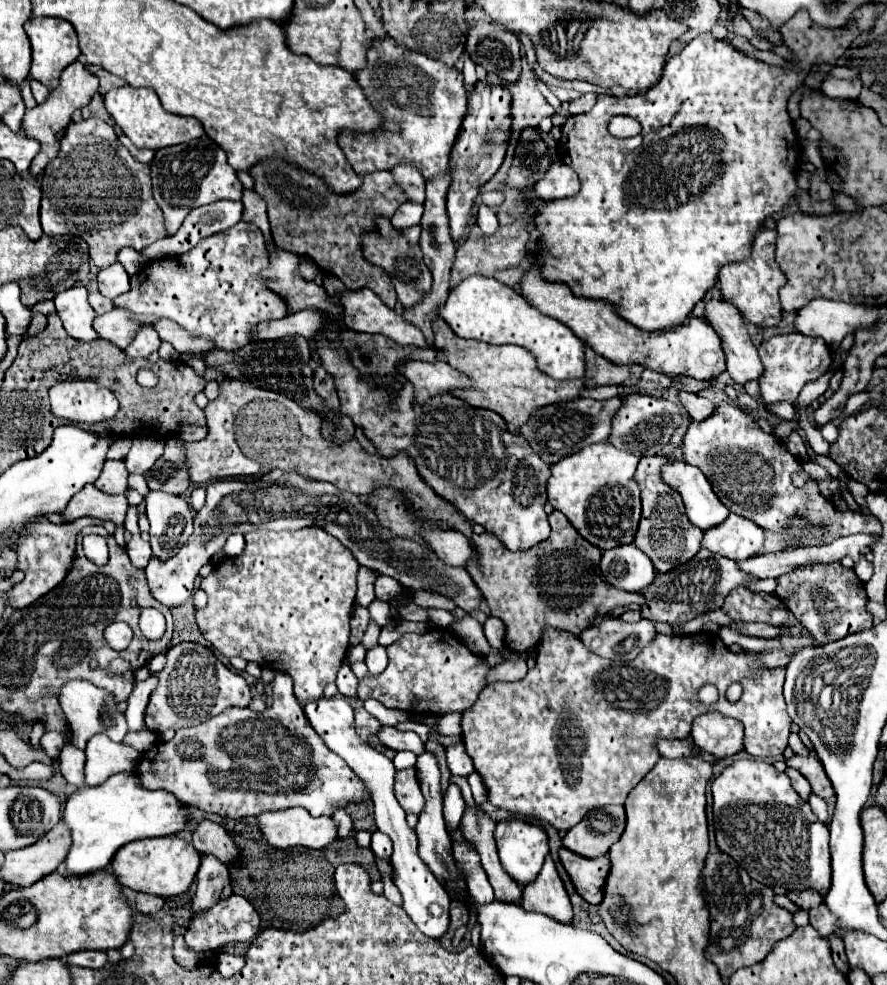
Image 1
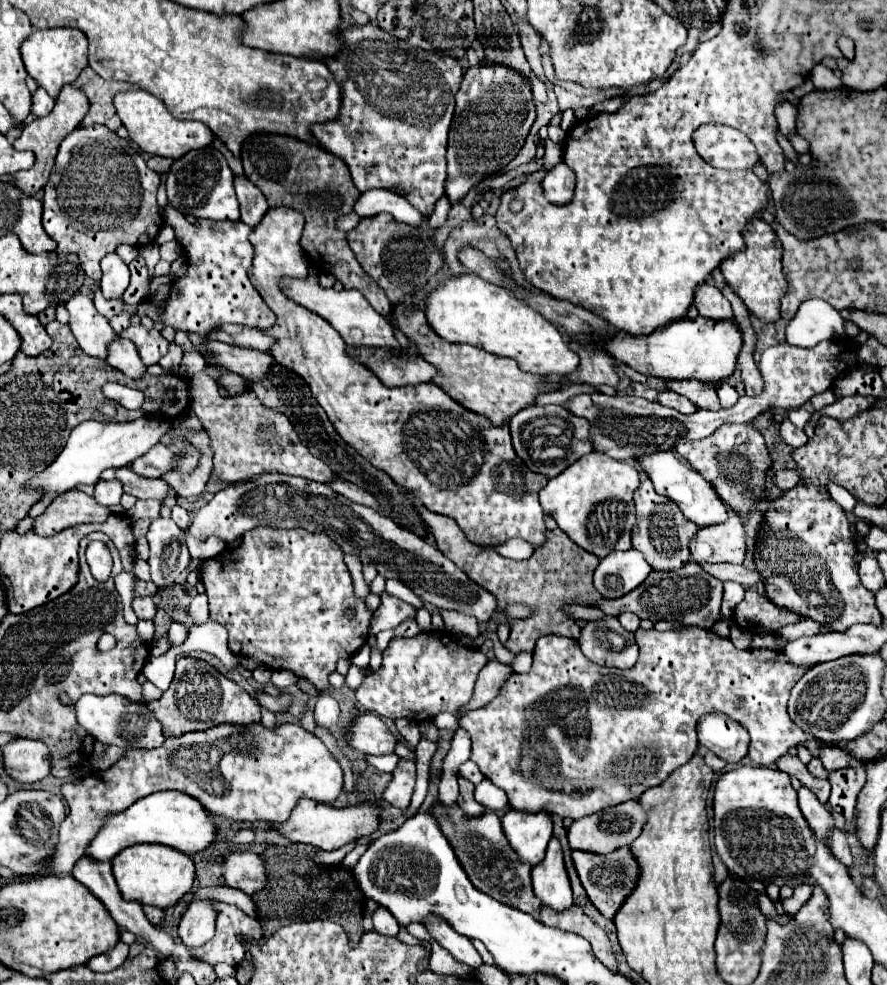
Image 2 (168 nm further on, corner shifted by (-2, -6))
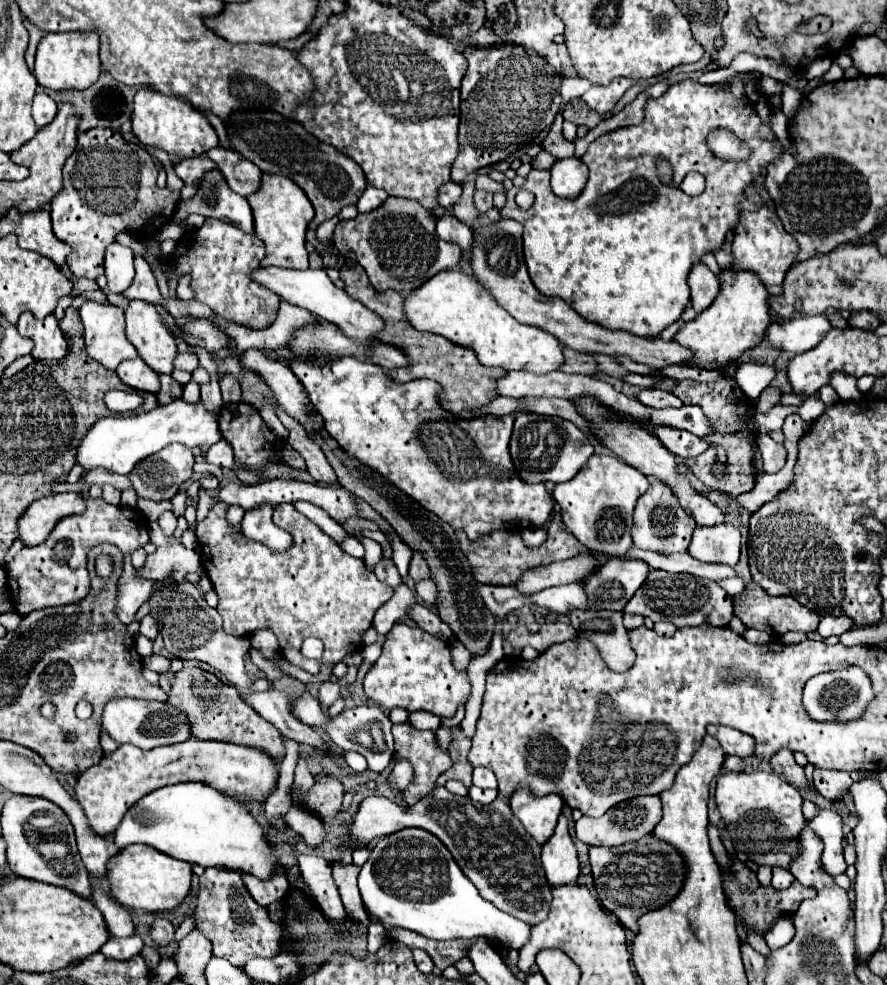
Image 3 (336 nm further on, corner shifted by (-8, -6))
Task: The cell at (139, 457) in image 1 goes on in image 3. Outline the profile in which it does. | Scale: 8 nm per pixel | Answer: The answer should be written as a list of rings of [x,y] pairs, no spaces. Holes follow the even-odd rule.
[[[171,444],[159,450],[159,454],[151,454],[151,458],[139,462],[129,478],[137,496],[161,502],[173,498],[179,484],[193,476],[193,464],[195,456],[191,448]]]

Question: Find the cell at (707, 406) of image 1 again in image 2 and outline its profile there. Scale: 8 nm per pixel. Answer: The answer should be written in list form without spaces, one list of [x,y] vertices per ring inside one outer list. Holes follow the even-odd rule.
[[[669,390],[659,392],[657,402],[663,404],[663,406],[667,406],[667,408],[673,408],[673,410],[677,410],[677,412],[681,412],[681,414],[691,414],[691,412],[697,410],[697,406],[695,406],[693,402],[689,402],[685,396],[675,394],[675,392],[669,392]]]

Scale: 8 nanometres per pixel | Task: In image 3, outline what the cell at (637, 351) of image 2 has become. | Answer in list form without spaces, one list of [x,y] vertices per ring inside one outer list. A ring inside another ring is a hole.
[[[731,268],[723,270],[719,274],[719,280],[721,292],[715,304],[711,304],[711,310],[705,310],[695,320],[685,322],[673,338],[695,354],[695,362],[689,362],[689,366],[717,370],[725,364],[737,362],[745,350],[751,350],[761,344],[769,326],[769,294],[755,274]]]

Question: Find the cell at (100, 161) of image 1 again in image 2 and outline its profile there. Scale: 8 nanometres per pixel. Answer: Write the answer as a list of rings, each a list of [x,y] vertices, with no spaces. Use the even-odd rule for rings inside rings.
[[[107,126],[75,128],[59,146],[57,162],[43,188],[43,228],[57,242],[57,254],[77,254],[83,272],[99,280],[99,262],[119,244],[149,246],[163,218],[157,204],[159,174],[153,172],[135,146]]]

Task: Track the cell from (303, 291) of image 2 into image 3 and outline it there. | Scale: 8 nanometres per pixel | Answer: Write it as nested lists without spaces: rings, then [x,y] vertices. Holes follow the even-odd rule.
[[[259,268],[255,274],[251,274],[251,278],[263,286],[267,286],[269,290],[273,290],[275,294],[279,294],[285,302],[295,304],[299,308],[309,310],[311,314],[315,314],[319,320],[327,320],[337,324],[349,338],[353,338],[359,344],[373,344],[377,340],[377,332],[383,330],[383,318],[379,318],[373,310],[367,310],[367,306],[363,306],[359,300],[351,298],[345,290],[337,288],[327,272],[323,268],[319,270],[289,270],[289,268]]]

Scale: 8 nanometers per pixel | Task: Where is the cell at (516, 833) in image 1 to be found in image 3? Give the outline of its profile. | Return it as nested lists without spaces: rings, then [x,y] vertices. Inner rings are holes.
[[[521,788],[511,796],[509,804],[513,814],[527,830],[527,834],[531,834],[535,842],[541,842],[541,844],[547,842],[547,838],[551,838],[563,808],[563,800],[557,794],[535,798],[531,792]]]

